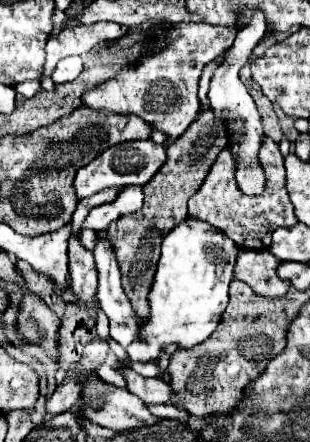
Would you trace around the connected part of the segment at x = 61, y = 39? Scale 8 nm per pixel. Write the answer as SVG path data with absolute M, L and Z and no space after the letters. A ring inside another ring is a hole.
M92 23L92 25L76 25L66 27L60 35L54 35L50 43L50 57L46 55L44 75L50 77L56 63L66 55L82 55L88 53L94 45L102 41L116 39L116 23Z

